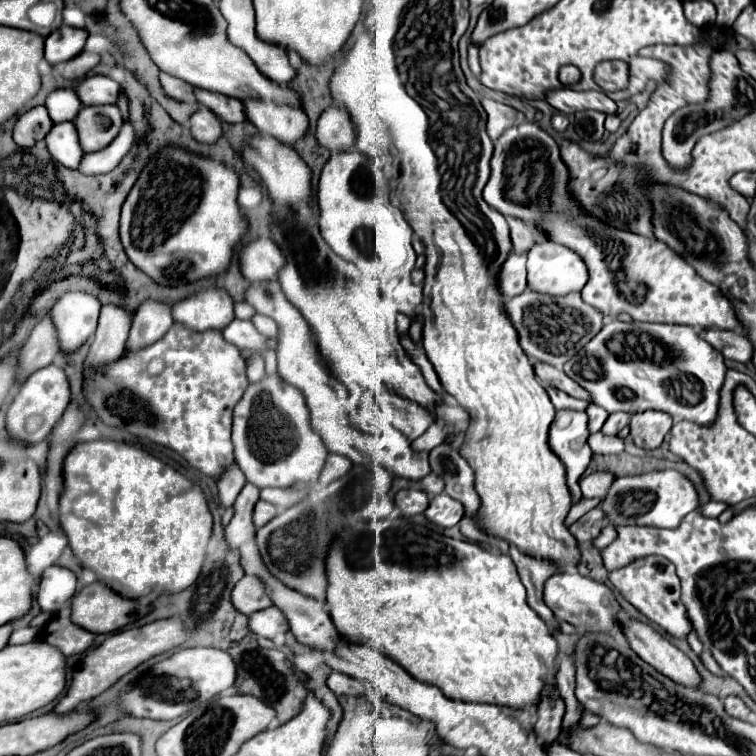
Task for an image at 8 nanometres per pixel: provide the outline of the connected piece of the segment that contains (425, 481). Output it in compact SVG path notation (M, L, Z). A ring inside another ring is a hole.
M430 472L426 478L422 478L418 486L420 486L428 496L438 496L438 494L444 492L444 482L442 482L442 478L438 478L438 474L434 474L434 472Z

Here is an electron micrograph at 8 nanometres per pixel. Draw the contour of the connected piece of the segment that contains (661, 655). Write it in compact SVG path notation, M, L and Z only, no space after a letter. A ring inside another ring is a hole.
M622 616L618 622L622 622L622 634L626 642L644 662L682 686L696 688L700 684L700 674L696 672L690 658L650 624L628 616Z

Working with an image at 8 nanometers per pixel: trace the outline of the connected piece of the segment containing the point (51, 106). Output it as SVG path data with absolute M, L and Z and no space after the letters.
M56 88L46 98L46 108L50 112L50 118L58 122L72 122L78 116L78 110L82 108L82 102L74 88Z

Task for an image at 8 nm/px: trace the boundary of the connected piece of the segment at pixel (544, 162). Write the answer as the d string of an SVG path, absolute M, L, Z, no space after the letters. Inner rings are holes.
M524 122L508 128L494 142L490 168L490 180L482 192L484 200L502 216L514 216L522 222L542 226L548 240L580 254L590 272L590 280L582 290L582 298L590 306L602 310L606 316L628 312L634 320L686 324L698 330L744 328L734 304L720 288L700 278L696 270L664 242L606 226L598 222L598 218L582 214L582 206L578 206L574 198L570 198L570 190L566 190L568 170L560 158L560 146L538 124ZM638 284L646 286L646 294L634 292L632 286Z

